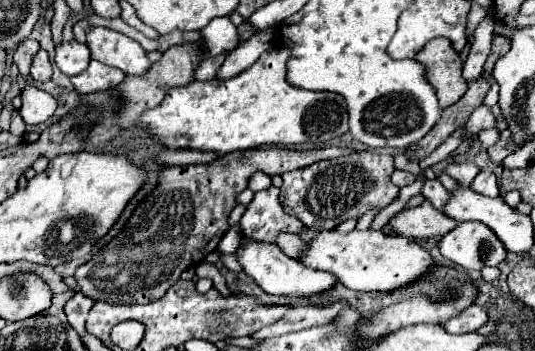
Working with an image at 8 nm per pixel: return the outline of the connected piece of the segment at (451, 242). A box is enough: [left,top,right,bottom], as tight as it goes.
[438,223,506,271]

